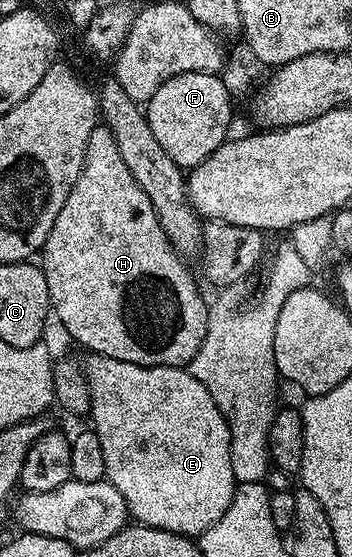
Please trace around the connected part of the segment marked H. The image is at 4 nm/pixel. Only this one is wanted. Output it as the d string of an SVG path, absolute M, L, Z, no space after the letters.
M104 124L94 126L92 135L88 135L88 147L84 155L84 163L68 199L64 199L64 207L60 207L60 215L56 215L56 223L52 223L52 231L46 237L46 244L40 253L40 264L43 273L48 279L48 295L52 306L53 316L58 316L60 324L66 328L66 333L78 345L83 345L86 351L98 353L108 359L116 359L124 363L136 363L137 365L177 365L189 366L190 360L200 351L202 340L206 334L208 323L208 301L202 298L198 285L194 282L192 274L186 270L183 258L172 247L168 235L160 227L160 219L156 219L156 211L144 195L140 183L132 179L132 171L124 164L124 159L116 147L116 139L112 139L112 131Z

